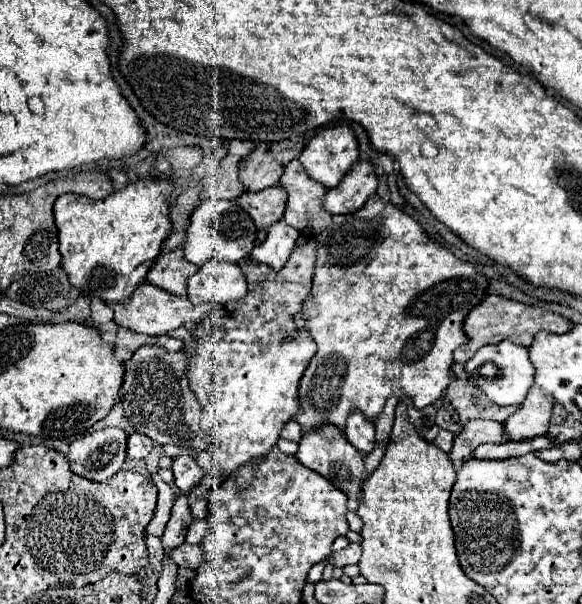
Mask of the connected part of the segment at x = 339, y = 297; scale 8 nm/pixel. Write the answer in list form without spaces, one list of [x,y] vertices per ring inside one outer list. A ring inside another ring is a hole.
[[[373,194],[361,210],[351,212],[351,214],[343,214],[343,216],[333,216],[333,224],[327,226],[321,234],[317,234],[315,240],[317,240],[317,266],[315,266],[313,288],[311,288],[307,300],[303,302],[301,312],[295,314],[295,322],[297,322],[297,326],[305,326],[309,330],[311,338],[319,346],[319,352],[315,354],[315,358],[307,366],[305,376],[301,378],[301,386],[299,386],[301,414],[295,420],[303,426],[303,430],[315,430],[317,426],[323,426],[323,424],[335,424],[343,430],[345,420],[351,414],[351,410],[359,408],[369,420],[373,420],[377,414],[381,414],[387,396],[391,396],[397,390],[405,390],[405,394],[409,394],[413,398],[415,408],[425,408],[425,406],[433,404],[443,394],[443,390],[455,380],[455,376],[451,372],[453,352],[469,340],[463,330],[463,320],[487,296],[489,278],[485,274],[481,274],[473,264],[457,258],[449,250],[445,250],[437,240],[433,240],[421,228],[421,224],[417,220],[413,220],[399,206],[395,206],[391,202],[383,202],[377,194]]]

